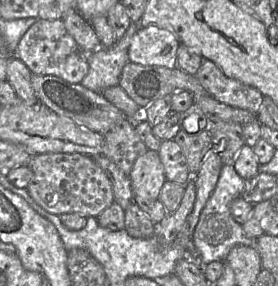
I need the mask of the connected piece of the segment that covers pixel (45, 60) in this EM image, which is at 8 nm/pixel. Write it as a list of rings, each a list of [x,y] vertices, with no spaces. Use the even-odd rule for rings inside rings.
[[[38,19],[21,38],[16,57],[32,74],[56,76],[72,84],[81,83],[89,71],[86,53],[68,33],[61,19]]]

